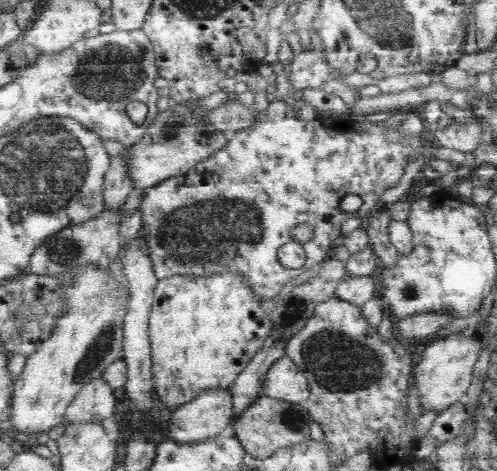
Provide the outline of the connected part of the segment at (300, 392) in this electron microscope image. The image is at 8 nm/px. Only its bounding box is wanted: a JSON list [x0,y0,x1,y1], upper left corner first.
[262,354,311,404]

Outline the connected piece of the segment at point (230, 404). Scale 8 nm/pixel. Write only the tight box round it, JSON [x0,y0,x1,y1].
[170,386,234,443]

